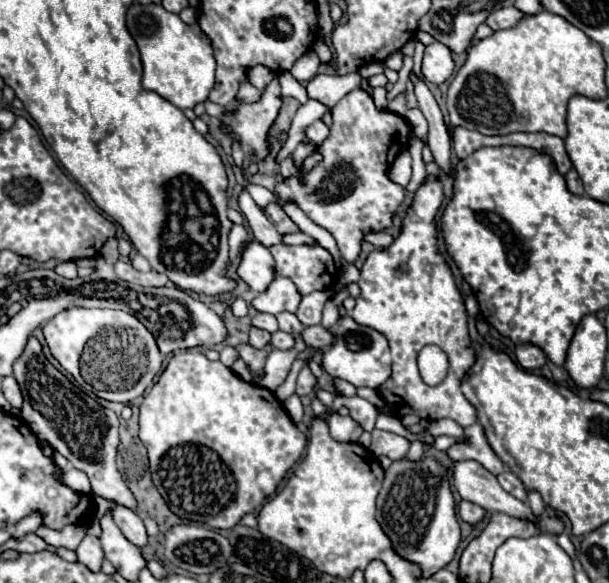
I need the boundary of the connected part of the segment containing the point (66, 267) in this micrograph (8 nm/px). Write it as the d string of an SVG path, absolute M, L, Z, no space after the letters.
M73 261L57 263L55 273L59 273L61 277L67 277L67 279L75 279L75 277L77 277L77 267L75 267L75 263L73 263Z

